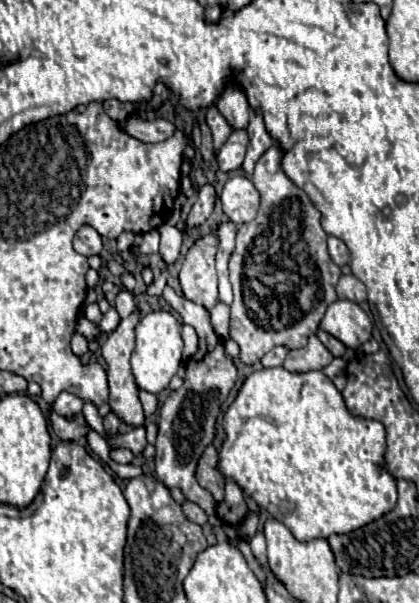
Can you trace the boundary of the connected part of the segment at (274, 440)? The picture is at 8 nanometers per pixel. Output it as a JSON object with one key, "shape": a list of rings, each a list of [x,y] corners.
{"shape":[[[265,368],[265,370],[259,370],[259,372],[251,372],[247,376],[247,380],[243,382],[235,402],[227,408],[227,412],[223,416],[223,428],[225,428],[227,438],[225,438],[223,448],[219,452],[221,474],[227,476],[227,478],[233,478],[259,504],[259,508],[267,510],[275,520],[283,522],[299,542],[311,542],[315,538],[329,538],[331,534],[353,532],[357,528],[367,526],[369,522],[375,522],[375,520],[383,518],[397,504],[397,482],[387,472],[387,466],[385,466],[387,444],[385,444],[383,424],[377,422],[377,420],[367,420],[367,418],[361,418],[361,416],[353,416],[347,410],[341,392],[335,388],[335,384],[323,372],[293,374],[293,372],[287,372],[285,368]]]}

